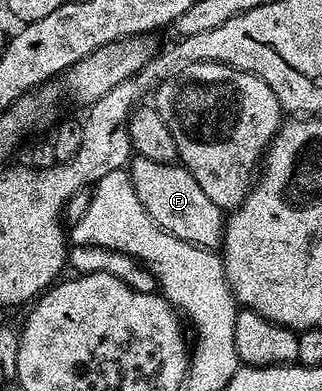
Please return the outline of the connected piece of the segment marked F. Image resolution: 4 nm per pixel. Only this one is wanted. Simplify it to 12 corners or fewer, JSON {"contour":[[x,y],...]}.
{"contour":[[180,163],[127,168],[164,232],[220,249],[223,209]]}

